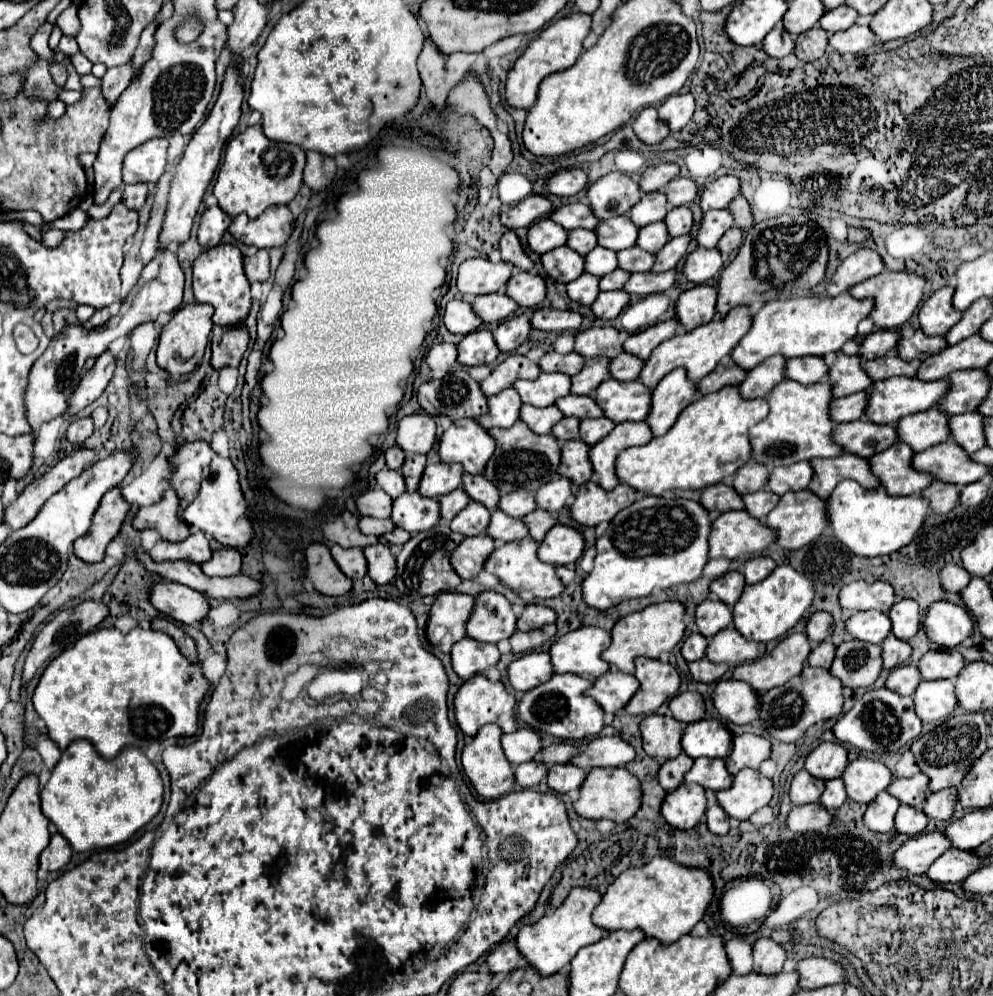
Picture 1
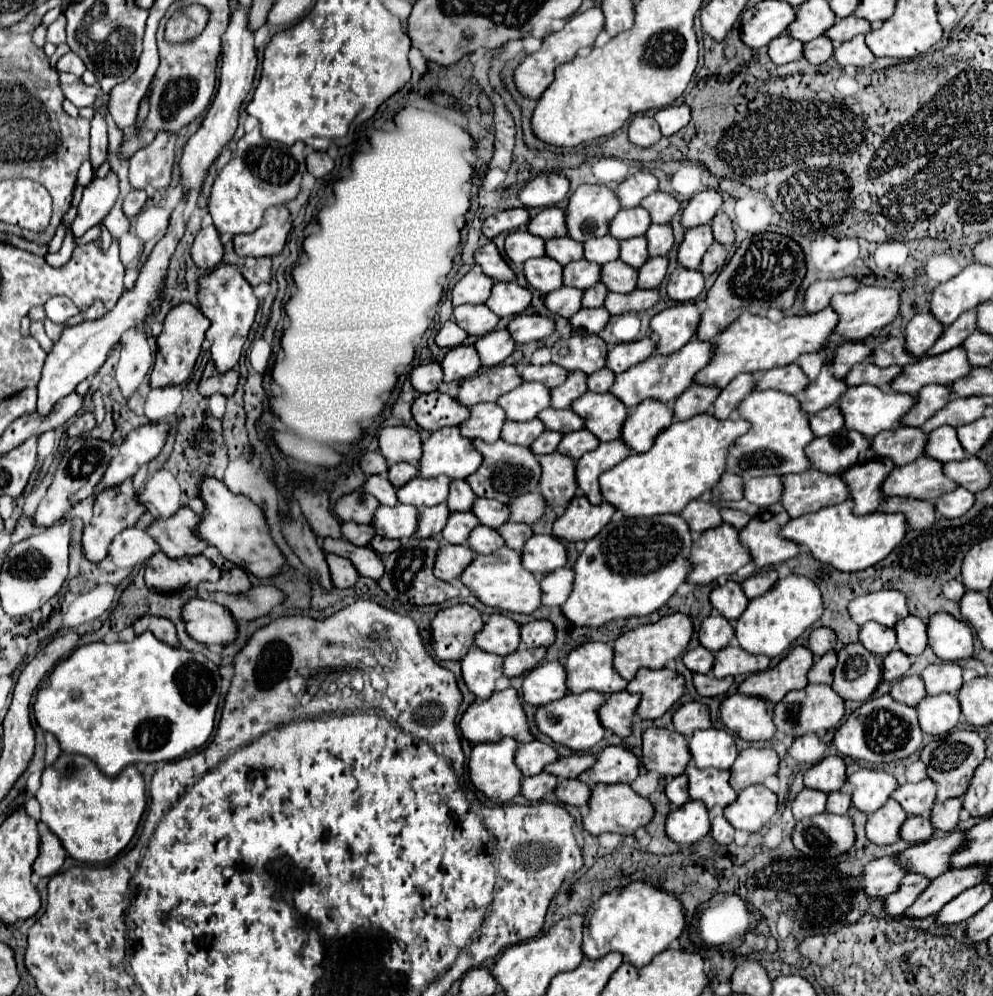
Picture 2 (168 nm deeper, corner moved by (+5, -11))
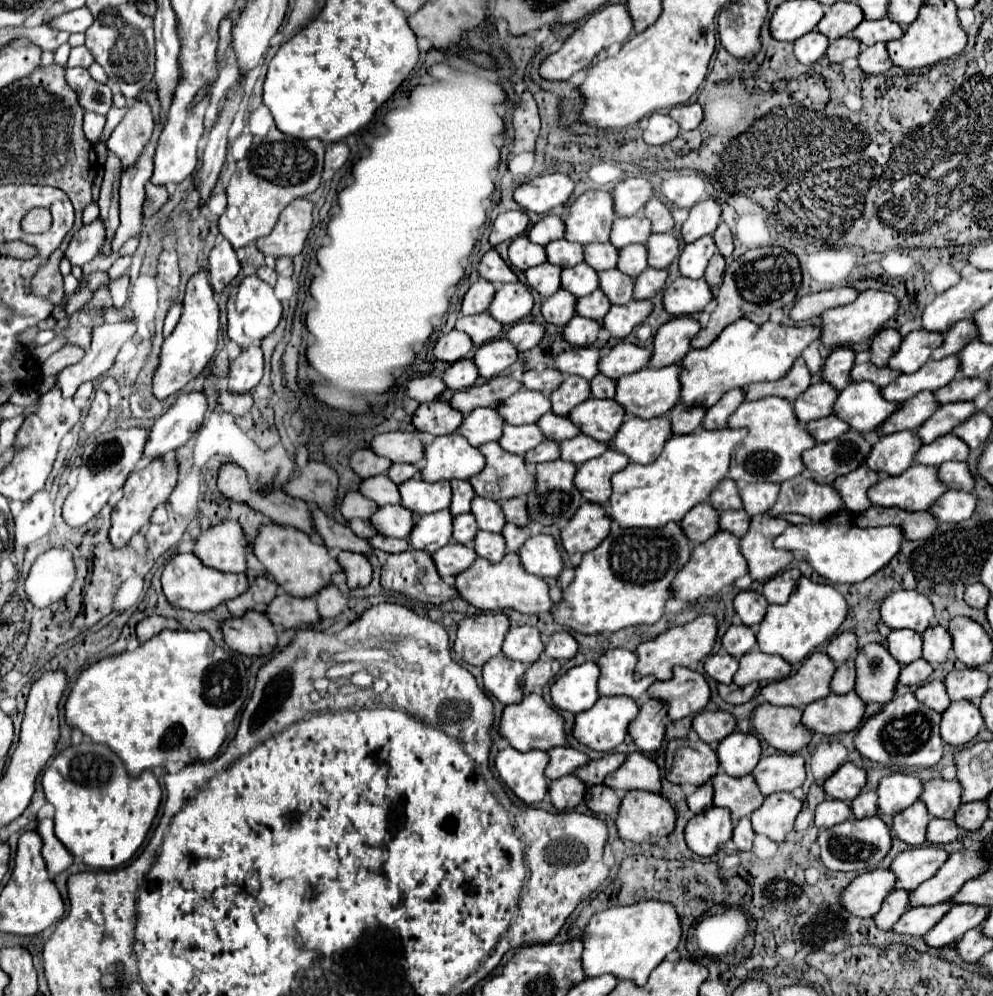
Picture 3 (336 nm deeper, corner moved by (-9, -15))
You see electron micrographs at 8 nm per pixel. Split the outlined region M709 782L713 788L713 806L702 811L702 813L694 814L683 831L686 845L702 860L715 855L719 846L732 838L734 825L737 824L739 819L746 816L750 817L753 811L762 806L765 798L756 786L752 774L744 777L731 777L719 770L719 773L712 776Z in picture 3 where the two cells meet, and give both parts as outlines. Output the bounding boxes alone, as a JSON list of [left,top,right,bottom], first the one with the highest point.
[[709,770,765,825],[683,806,733,860]]

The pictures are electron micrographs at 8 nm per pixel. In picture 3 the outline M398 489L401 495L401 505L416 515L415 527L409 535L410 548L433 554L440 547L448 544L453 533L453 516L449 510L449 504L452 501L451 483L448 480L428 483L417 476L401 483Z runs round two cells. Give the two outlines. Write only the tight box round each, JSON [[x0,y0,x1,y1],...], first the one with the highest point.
[[398,476,452,516],[409,509,453,554]]

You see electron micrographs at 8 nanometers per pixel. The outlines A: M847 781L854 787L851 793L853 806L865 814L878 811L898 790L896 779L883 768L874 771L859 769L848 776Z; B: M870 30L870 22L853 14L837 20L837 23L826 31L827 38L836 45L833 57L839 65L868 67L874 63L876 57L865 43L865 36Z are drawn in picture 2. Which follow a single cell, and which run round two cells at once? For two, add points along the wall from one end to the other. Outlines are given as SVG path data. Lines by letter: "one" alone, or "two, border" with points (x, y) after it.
A: one
B: two, border (864, 36), (858, 33), (836, 45)

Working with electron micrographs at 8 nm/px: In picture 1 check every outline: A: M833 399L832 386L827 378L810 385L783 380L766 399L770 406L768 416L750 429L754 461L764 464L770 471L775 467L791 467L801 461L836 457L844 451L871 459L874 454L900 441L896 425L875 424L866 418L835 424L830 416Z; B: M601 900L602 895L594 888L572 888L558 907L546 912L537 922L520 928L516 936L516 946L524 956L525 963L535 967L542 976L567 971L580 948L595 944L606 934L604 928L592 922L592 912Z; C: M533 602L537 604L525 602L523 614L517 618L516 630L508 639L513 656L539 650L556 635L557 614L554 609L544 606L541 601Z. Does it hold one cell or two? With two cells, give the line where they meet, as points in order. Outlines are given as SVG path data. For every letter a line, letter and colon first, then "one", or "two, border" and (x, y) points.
A: two, border (835, 424), (832, 429), (832, 439), (844, 450)
B: one
C: two, border (555, 623), (544, 623), (526, 631), (516, 629)

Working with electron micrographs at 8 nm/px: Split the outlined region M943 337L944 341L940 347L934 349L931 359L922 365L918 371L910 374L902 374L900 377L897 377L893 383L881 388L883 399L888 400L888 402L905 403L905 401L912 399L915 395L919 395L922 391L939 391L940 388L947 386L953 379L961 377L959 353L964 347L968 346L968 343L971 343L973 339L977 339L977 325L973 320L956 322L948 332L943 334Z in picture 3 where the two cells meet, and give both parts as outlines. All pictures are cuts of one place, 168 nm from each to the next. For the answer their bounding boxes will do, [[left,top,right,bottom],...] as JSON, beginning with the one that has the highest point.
[[931,320,977,360],[881,355,961,404]]

